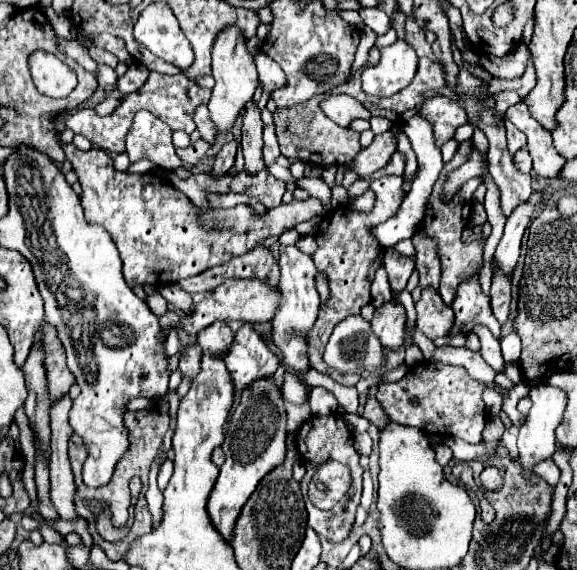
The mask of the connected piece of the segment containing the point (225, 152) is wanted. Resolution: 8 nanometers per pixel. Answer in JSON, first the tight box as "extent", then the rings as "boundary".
{"extent":[210,142,238,176],"boundary":[[[228,142],[222,146],[222,150],[218,152],[218,156],[214,158],[214,164],[210,168],[212,176],[226,176],[230,172],[230,168],[234,166],[236,148],[238,148],[238,142]]]}

